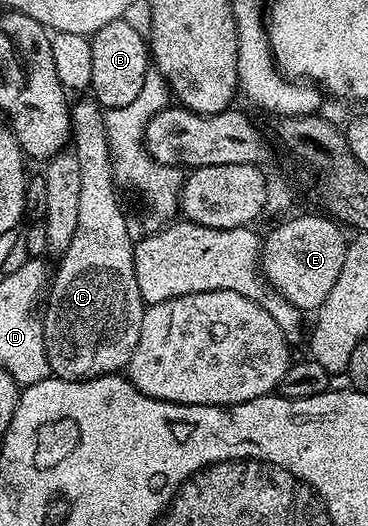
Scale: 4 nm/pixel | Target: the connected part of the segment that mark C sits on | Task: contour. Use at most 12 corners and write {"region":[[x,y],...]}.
{"region":[[70,105],[77,234],[41,312],[56,380],[126,369],[145,305],[104,109]]}

